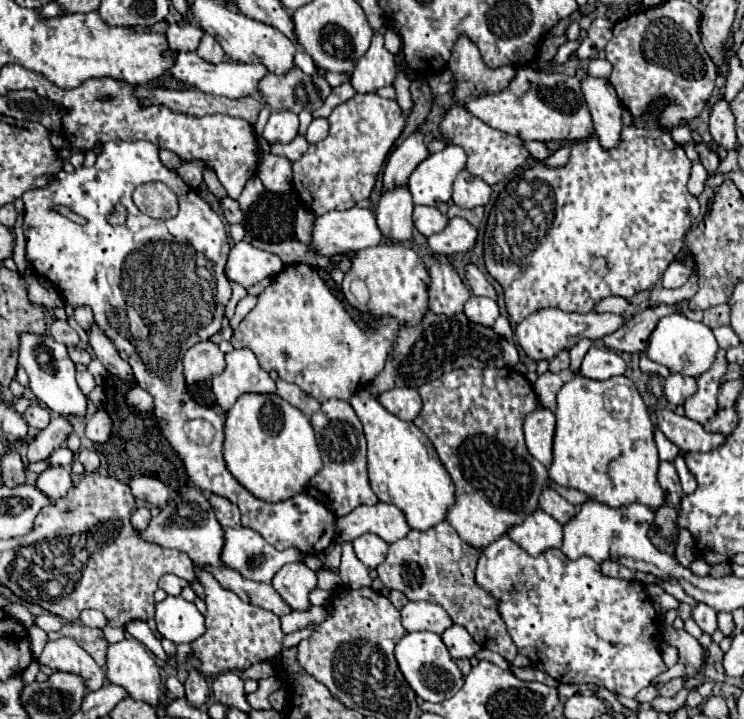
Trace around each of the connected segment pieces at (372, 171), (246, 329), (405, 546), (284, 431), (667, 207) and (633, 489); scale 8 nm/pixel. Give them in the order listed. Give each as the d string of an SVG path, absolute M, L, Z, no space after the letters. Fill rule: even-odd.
M357 94L339 104L329 116L327 138L311 144L309 150L293 162L293 186L297 194L313 194L315 216L331 210L353 208L359 200L369 198L383 160L403 128L405 116L395 100L377 94Z
M295 264L283 268L259 294L257 306L233 330L231 344L253 350L263 370L275 370L317 402L329 398L349 400L357 386L371 384L383 370L399 326L393 316L381 316L371 326L361 328L341 300L331 294L317 270L307 264Z
M439 522L425 532L411 530L405 538L389 544L387 558L377 566L377 574L387 590L399 590L407 600L441 604L457 624L467 628L479 646L501 654L507 662L513 662L517 648L507 632L503 616L499 616L499 600L475 582L479 554L481 552L463 542L447 522Z
M247 394L237 398L225 416L223 456L229 472L253 496L265 502L287 500L303 492L307 482L323 466L309 418L277 394Z
M631 124L623 126L621 142L615 148L603 148L599 144L599 138L593 134L585 140L579 140L571 146L571 156L565 166L549 168L543 162L535 162L531 168L523 170L523 176L517 174L505 190L499 194L491 218L487 218L487 230L485 230L485 266L489 274L503 286L505 292L505 306L509 312L511 322L521 322L531 312L537 312L541 308L559 308L563 312L591 312L595 302L607 296L623 296L629 298L639 290L651 290L659 284L665 268L669 262L675 260L675 256L683 250L683 236L685 232L697 222L699 218L699 202L687 192L687 182L691 176L691 160L687 158L681 144L677 144L671 136L669 128L647 128L645 124Z
M575 376L557 394L555 418L557 426L553 438L553 464L549 466L549 476L553 482L559 486L577 488L607 506L627 506L639 502L649 508L657 508L663 504L665 494L657 482L659 456L653 440L655 426L631 380L621 376L599 382L585 376ZM615 384L627 384L631 390L631 412L625 418L613 416L603 406L603 392ZM615 462L625 462L617 474Z

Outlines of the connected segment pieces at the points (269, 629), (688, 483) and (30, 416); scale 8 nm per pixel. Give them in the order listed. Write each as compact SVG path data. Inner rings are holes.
M195 568L201 586L205 588L205 604L207 604L207 614L205 614L205 634L195 640L191 646L195 650L195 656L201 660L201 670L203 674L221 674L227 670L245 670L255 662L265 662L281 652L281 642L285 634L281 632L279 616L261 608L253 606L249 602L243 602L235 592L225 590L219 586L219 582Z
M679 454L677 458L675 458L675 468L677 468L677 474L679 474L679 478L681 478L681 486L683 486L683 492L685 494L693 494L695 492L695 488L697 488L697 482L695 482L695 476L687 470L687 466L685 466L685 460L683 460L683 454Z
M33 404L33 406L27 408L27 412L23 414L23 418L27 420L27 424L31 428L41 430L41 428L45 428L49 424L49 410L43 408L41 404Z

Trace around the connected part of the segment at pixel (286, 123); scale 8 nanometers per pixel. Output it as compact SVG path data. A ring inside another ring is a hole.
M271 110L271 116L269 116L265 130L263 130L263 138L269 144L293 140L297 136L297 126L299 126L299 120L297 120L295 112Z

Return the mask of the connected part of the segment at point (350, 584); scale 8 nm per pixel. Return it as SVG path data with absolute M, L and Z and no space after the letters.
M341 542L343 548L343 558L341 558L341 566L339 566L339 576L343 580L343 584L347 588L363 588L363 586L371 586L373 578L369 576L367 568L359 562L359 558L353 552L353 544L351 542Z

